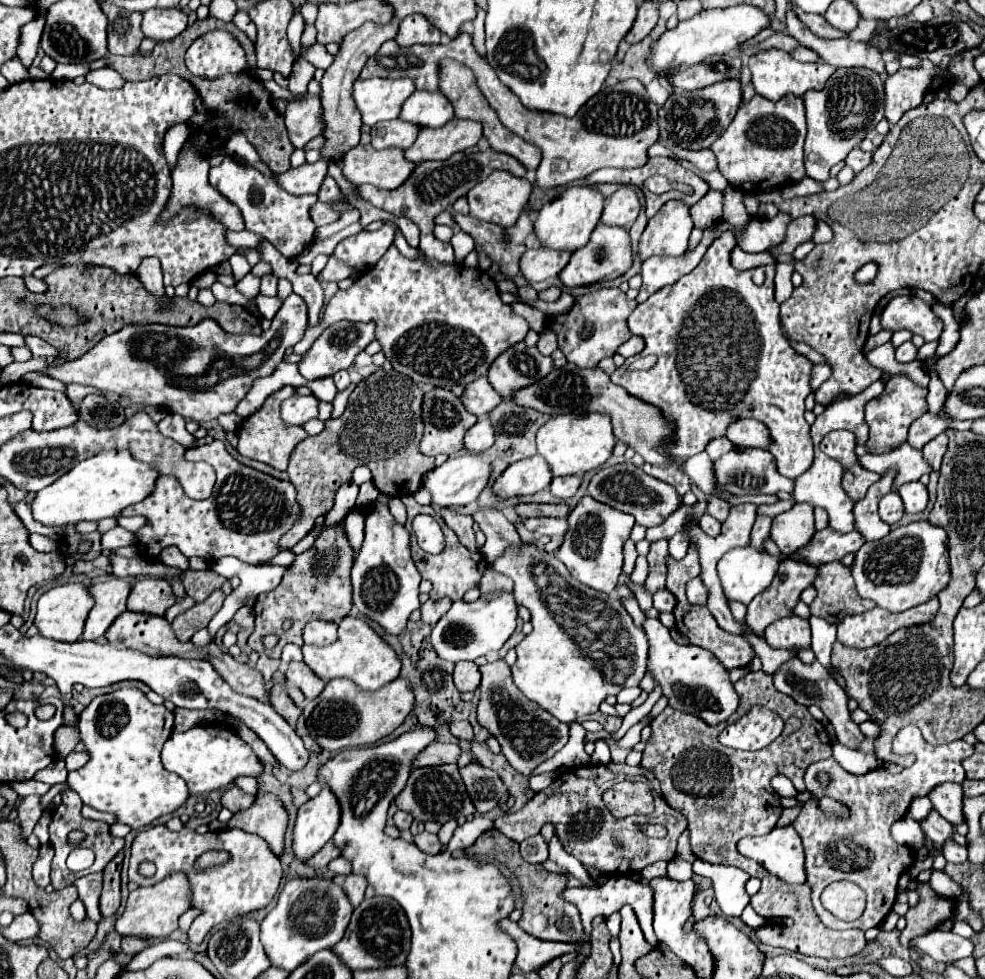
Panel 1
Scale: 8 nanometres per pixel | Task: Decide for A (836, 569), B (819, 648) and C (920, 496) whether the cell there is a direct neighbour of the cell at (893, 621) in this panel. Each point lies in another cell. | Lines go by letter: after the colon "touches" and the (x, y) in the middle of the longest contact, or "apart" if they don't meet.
A: touches (856, 613)
B: touches (836, 631)
C: apart

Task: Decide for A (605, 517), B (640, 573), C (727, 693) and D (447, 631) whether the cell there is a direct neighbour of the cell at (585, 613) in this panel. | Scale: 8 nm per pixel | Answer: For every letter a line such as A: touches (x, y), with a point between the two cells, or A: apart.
A: touches (577, 579)
B: apart
C: touches (648, 647)
D: touches (515, 598)

